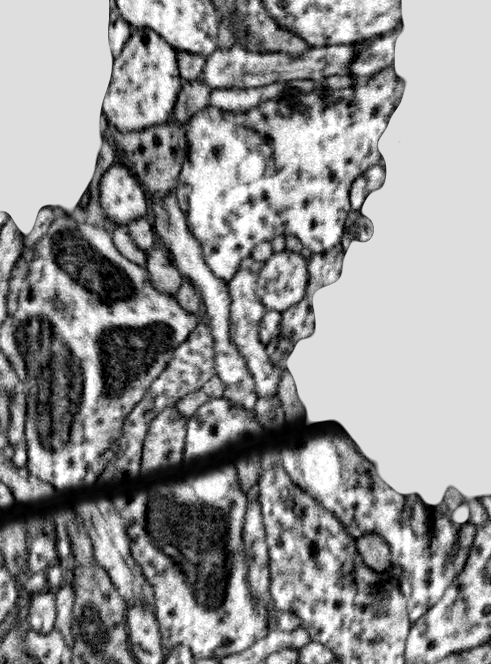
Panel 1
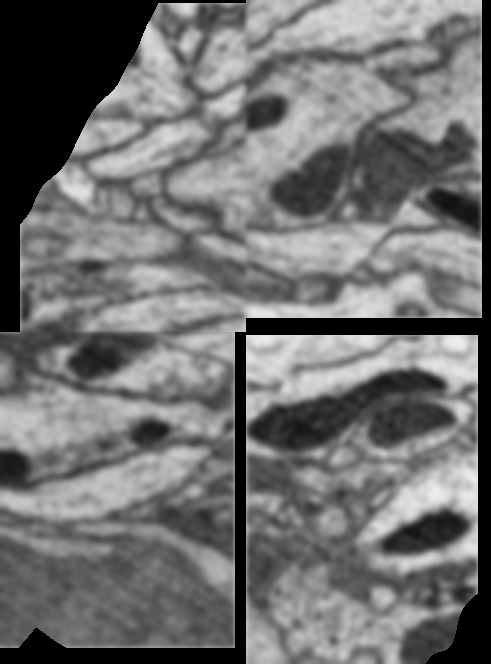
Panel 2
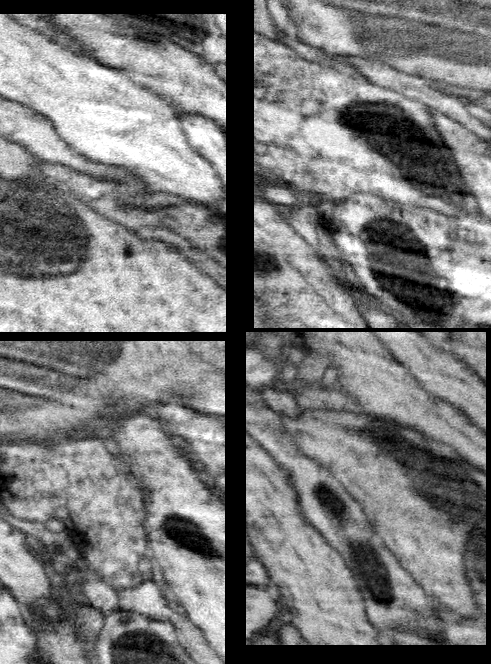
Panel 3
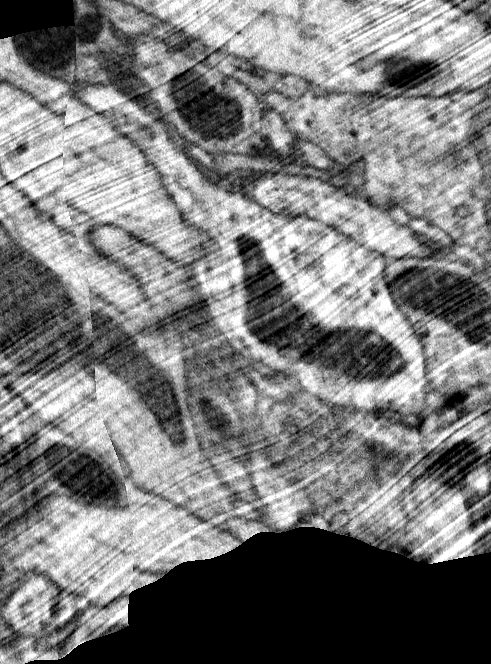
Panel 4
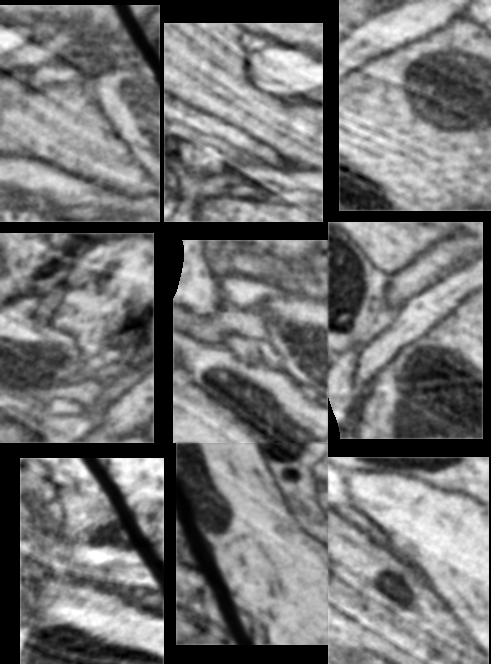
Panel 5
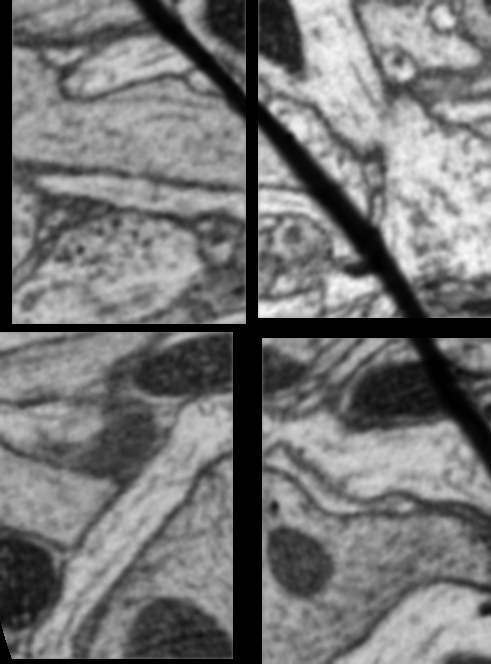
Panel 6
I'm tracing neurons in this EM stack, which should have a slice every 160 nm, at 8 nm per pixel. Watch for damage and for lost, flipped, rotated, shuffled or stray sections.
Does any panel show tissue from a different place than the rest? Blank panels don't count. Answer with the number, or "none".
1

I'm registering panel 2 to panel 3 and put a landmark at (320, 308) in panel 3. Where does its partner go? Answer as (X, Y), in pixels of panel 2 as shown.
(82, 291)

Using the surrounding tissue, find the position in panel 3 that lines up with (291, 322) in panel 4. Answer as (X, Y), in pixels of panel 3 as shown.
(439, 306)

